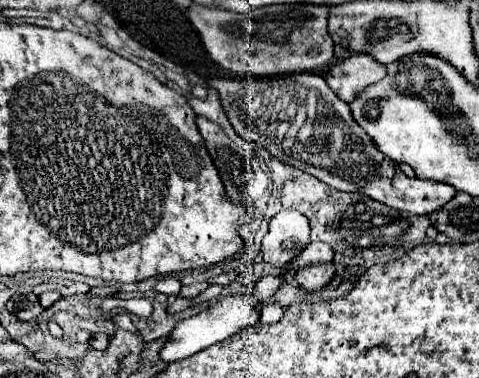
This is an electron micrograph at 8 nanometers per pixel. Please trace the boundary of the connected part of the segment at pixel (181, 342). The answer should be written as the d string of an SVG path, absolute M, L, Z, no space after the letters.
M267 275L267 277L261 277L259 283L257 283L257 289L255 291L249 291L249 293L239 293L239 295L227 295L227 297L221 297L217 303L209 305L207 309L179 321L179 325L173 329L173 335L171 339L167 341L167 345L163 347L161 351L161 359L165 361L179 361L179 359L185 359L185 357L191 357L193 353L209 347L209 345L215 345L219 341L225 341L227 337L231 337L233 333L241 331L243 327L249 327L251 323L255 323L255 315L257 315L257 305L269 297L275 295L275 291L281 287L283 279L281 275Z

